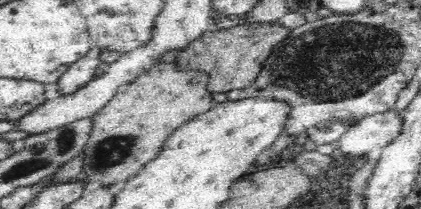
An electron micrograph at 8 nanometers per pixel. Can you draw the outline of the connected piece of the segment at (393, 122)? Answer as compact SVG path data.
M393 108L385 113L366 116L350 127L338 141L338 150L346 156L365 156L374 148L388 147L401 136L404 126L402 111Z

